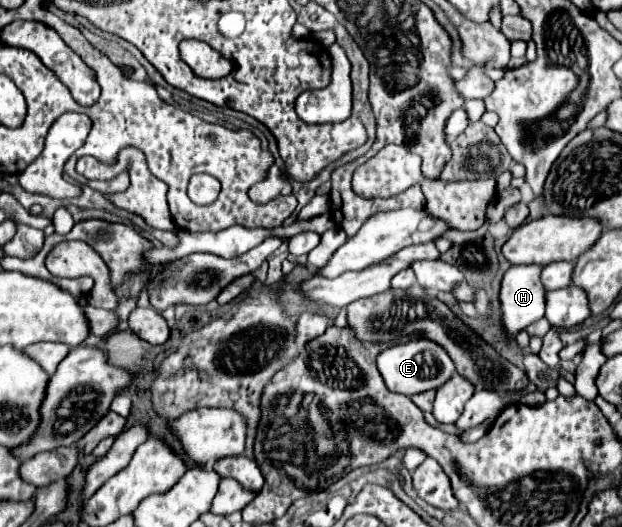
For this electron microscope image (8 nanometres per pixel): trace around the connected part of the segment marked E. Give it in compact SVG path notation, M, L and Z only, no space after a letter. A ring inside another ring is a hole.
M410 339L406 343L388 347L376 357L376 363L386 387L394 393L402 393L408 397L428 389L442 387L454 373L454 363L448 357L448 353L440 345L428 339Z

